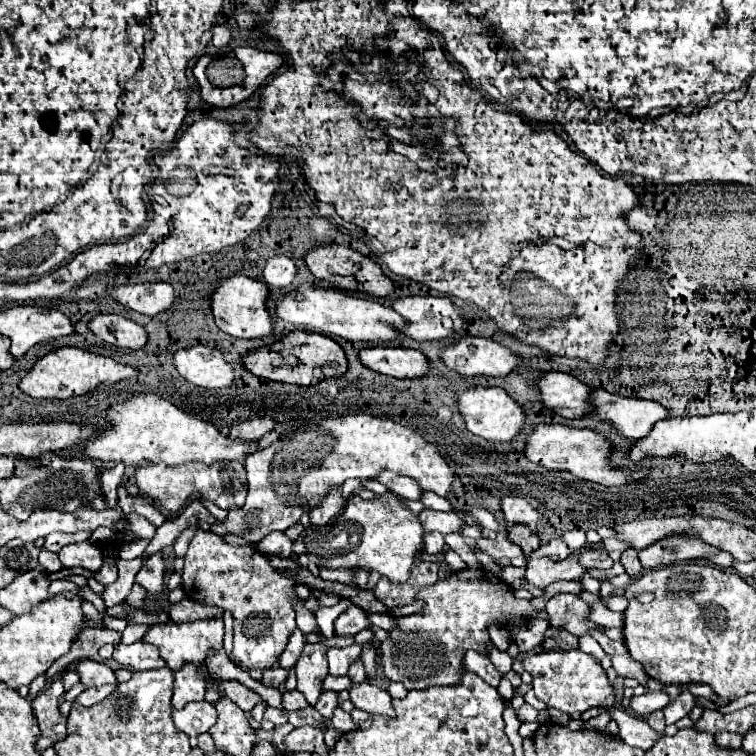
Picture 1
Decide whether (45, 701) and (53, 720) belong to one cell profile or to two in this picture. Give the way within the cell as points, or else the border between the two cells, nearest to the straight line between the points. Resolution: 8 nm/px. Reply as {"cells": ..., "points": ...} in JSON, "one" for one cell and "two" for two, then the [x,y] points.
{"cells":"one","points":[[51,710]]}

